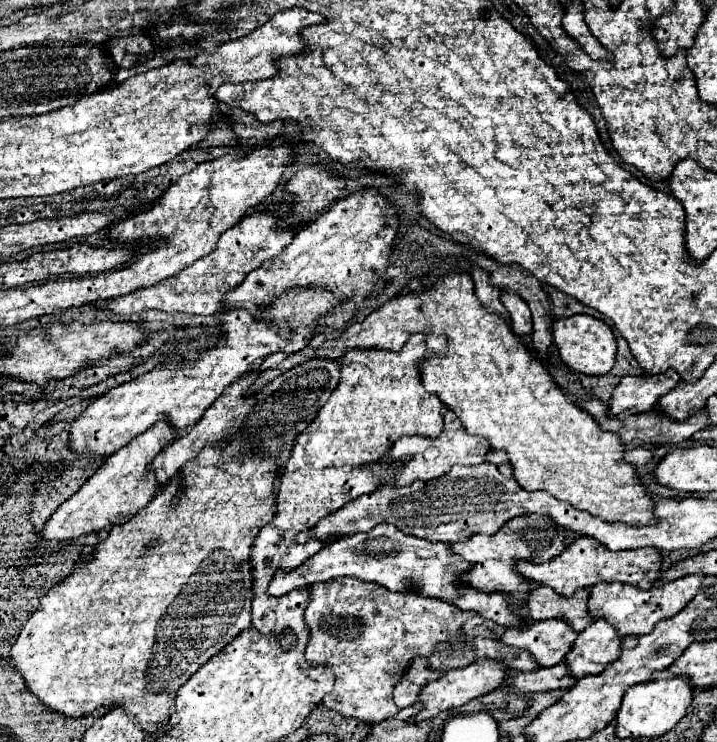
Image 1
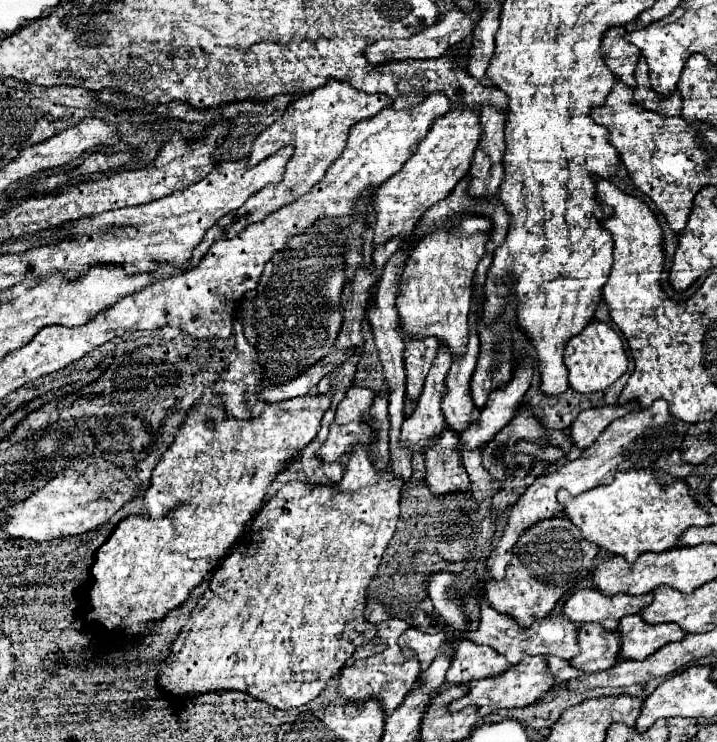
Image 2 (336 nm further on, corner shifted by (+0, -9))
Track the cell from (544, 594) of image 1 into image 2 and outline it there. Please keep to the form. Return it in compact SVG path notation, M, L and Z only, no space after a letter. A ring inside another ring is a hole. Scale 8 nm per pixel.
M577 590L563 604L563 614L577 624L599 622L603 628L615 630L623 616L637 614L639 608L645 608L651 602L651 598L653 594L603 596L597 590Z

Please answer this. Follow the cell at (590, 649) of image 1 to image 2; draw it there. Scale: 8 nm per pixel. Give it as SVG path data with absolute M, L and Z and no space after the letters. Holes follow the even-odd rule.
M639 614L625 616L617 628L621 636L621 660L645 660L667 642L677 642L685 636L677 624L647 624Z

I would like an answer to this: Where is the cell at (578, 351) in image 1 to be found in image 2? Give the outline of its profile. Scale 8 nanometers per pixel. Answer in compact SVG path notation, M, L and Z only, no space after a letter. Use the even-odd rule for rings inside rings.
M591 320L581 334L573 336L565 346L565 364L569 370L569 386L575 392L589 394L599 392L611 386L625 370L627 370L627 354L623 350L623 342L615 330L607 324Z

